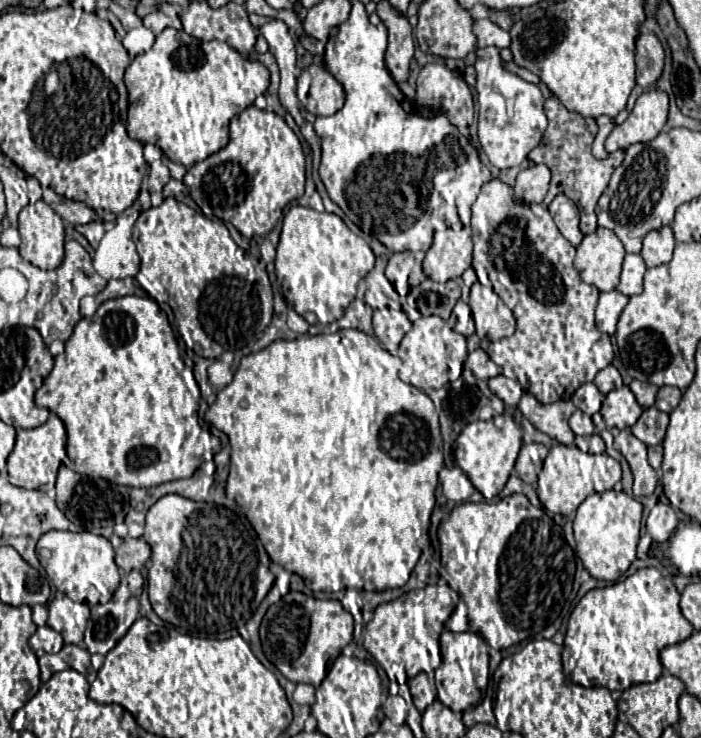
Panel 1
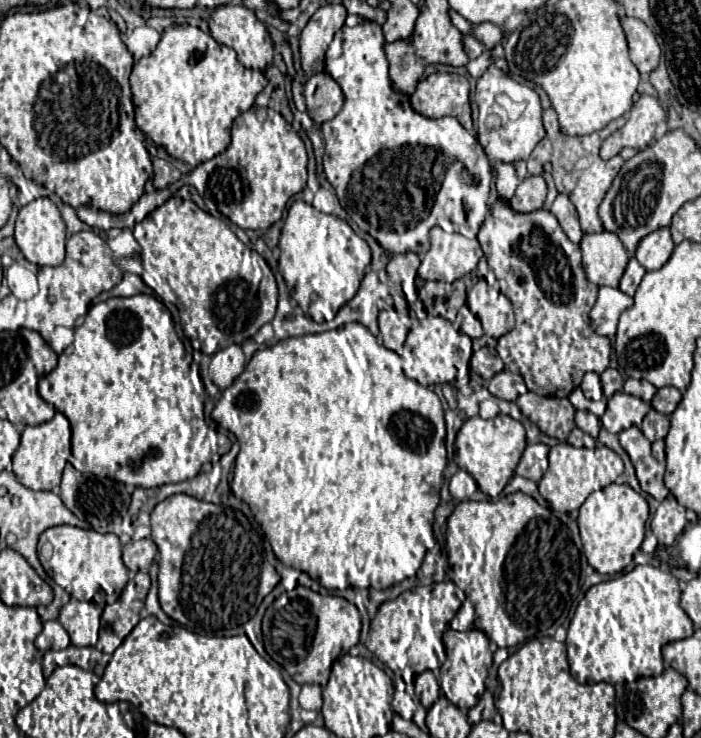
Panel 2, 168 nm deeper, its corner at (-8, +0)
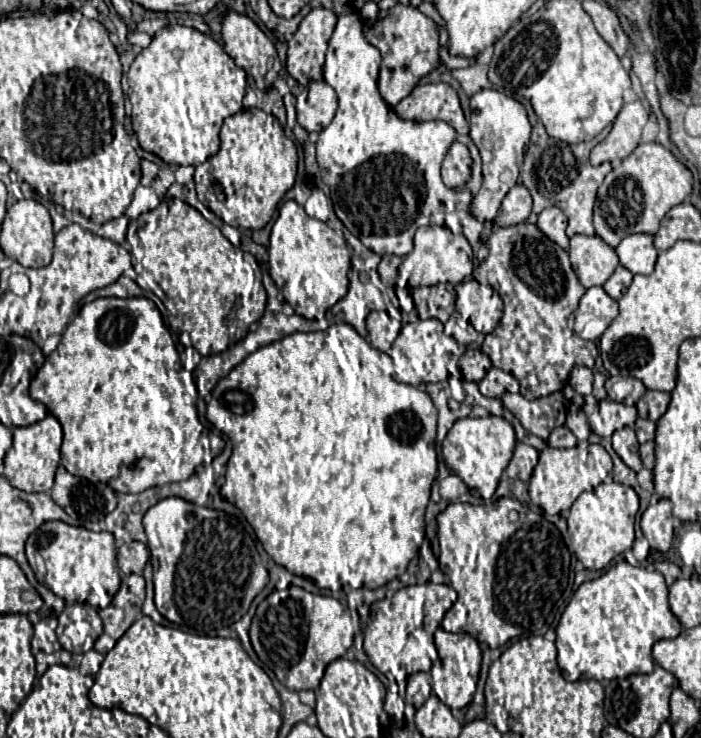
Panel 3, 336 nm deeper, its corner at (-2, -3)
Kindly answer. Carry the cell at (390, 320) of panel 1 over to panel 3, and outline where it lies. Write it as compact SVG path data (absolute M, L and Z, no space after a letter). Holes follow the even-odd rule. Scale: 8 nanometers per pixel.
M370 312L366 324L368 324L370 344L380 352L388 352L400 332L400 321L390 318L386 312Z

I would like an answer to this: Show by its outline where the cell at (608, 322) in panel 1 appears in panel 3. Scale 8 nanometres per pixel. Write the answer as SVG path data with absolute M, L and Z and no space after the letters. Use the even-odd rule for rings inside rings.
M592 286L580 300L574 312L574 332L584 340L598 340L610 322L618 316L618 302L610 298L604 288Z

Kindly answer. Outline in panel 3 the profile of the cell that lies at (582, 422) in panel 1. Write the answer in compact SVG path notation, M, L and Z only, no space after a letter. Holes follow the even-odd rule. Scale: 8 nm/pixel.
M582 410L570 412L570 414L566 416L566 426L572 430L572 434L574 434L580 442L588 440L588 436L590 436L590 426L588 426L586 414L584 414Z

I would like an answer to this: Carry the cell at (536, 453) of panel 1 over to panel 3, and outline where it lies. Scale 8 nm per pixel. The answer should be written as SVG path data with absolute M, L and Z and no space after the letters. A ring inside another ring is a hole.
M518 444L514 448L514 456L506 468L506 474L510 478L518 478L522 482L528 482L532 478L534 466L538 464L538 452L532 446L526 444Z

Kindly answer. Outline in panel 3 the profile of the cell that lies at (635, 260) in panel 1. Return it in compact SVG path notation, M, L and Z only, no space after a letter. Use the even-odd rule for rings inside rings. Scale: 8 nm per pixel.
M618 266L616 272L606 280L606 284L602 288L606 290L608 296L612 296L614 300L620 300L622 294L628 290L632 278L634 278L634 274L630 270L626 270L624 266Z

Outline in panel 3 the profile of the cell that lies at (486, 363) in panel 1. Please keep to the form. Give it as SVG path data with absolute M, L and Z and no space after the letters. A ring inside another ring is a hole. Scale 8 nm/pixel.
M468 348L460 358L461 376L466 381L480 382L490 368L492 368L490 358L482 354L482 350L478 348Z

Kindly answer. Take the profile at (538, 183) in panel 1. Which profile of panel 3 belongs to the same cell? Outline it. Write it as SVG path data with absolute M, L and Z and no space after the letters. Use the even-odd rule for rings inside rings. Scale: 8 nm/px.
M516 184L514 190L510 190L500 206L498 216L494 218L494 222L498 226L512 226L518 222L524 222L532 212L532 198L530 192L526 190L526 186Z

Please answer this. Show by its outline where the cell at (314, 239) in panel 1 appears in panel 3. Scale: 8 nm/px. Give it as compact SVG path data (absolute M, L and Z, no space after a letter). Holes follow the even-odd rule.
M294 200L282 204L278 220L270 234L270 276L282 292L284 300L294 308L298 316L308 320L324 318L326 310L342 300L348 292L348 270L352 250L344 236L326 222L310 218L302 206Z

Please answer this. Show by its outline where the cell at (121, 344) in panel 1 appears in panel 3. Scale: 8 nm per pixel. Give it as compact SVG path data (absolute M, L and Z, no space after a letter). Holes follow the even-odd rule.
M98 298L90 304L84 304L80 308L78 316L64 330L62 342L58 344L58 348L46 358L44 366L37 371L36 376L31 380L29 393L33 399L48 406L50 414L56 416L58 422L62 424L63 441L60 464L72 475L88 478L90 482L104 482L116 492L134 492L136 494L136 492L142 492L146 488L186 480L190 474L194 473L198 465L212 463L214 454L216 454L212 453L212 447L218 446L218 451L221 451L225 445L217 433L200 424L196 402L199 398L205 398L210 393L204 388L204 378L201 383L198 383L194 372L182 369L182 362L180 362L179 353L174 346L174 340L170 336L170 330L166 328L156 304L148 298L124 298L124 300L122 298Z

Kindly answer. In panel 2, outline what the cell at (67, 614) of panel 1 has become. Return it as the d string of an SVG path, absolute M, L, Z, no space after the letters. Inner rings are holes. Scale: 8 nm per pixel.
M70 599L62 607L58 621L68 631L72 645L76 647L96 645L102 611L103 609L94 601L78 601L78 599Z

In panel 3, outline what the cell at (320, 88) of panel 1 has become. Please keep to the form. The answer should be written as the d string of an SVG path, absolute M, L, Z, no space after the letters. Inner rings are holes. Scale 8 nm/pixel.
M324 80L310 82L298 96L296 104L298 122L306 132L320 132L332 122L336 108L338 108L336 92Z

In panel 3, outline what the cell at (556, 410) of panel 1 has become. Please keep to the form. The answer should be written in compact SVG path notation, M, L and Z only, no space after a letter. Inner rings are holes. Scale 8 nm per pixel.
M554 392L536 400L526 400L522 394L504 394L502 402L530 434L542 440L548 440L550 432L558 426L564 426L566 422L562 392Z

